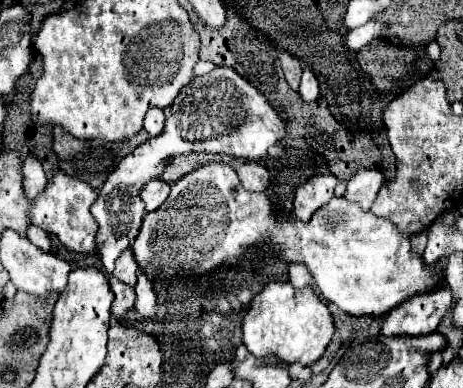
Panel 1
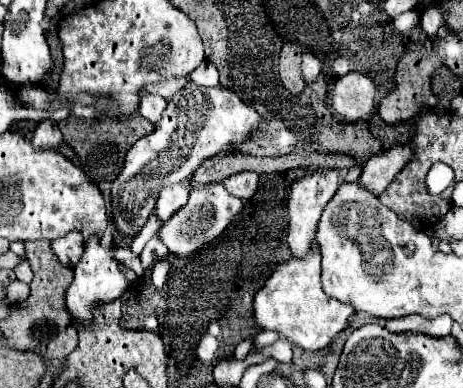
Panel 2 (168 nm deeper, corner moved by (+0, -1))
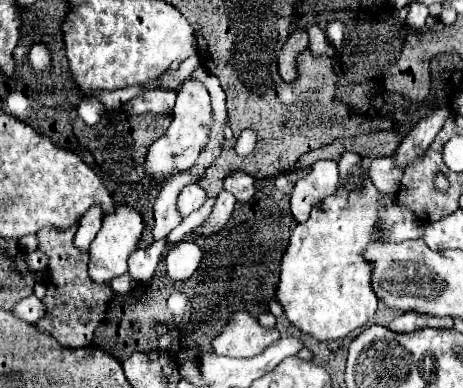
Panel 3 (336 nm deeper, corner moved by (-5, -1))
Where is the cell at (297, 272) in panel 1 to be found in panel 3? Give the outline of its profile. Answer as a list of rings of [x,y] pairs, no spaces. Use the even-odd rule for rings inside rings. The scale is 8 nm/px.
[[[318,160],[312,170],[300,178],[290,198],[290,210],[296,222],[308,220],[312,208],[320,206],[324,198],[334,196],[340,186],[338,164],[334,160]]]

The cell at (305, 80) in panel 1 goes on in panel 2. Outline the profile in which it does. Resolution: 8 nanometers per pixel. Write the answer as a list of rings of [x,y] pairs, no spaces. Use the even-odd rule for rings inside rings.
[[[305,52],[303,54],[303,76],[305,76],[305,82],[313,82],[319,76],[321,66],[323,66],[323,62],[321,62],[321,58],[317,54]]]

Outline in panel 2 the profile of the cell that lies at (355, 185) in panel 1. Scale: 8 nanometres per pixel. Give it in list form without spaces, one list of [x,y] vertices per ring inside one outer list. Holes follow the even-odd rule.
[[[393,144],[389,150],[371,156],[365,166],[363,174],[359,178],[359,184],[373,190],[377,196],[391,184],[393,176],[403,170],[403,166],[411,160],[413,152],[409,144]]]

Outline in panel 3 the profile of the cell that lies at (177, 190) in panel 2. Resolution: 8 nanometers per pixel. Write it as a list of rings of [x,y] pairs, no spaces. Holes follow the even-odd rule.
[[[188,184],[188,188],[180,190],[180,200],[176,202],[180,216],[188,216],[194,210],[198,210],[206,202],[206,192],[198,188],[198,184]]]

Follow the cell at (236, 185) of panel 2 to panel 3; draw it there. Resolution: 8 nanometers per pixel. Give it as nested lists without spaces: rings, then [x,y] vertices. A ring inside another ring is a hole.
[[[234,172],[224,178],[224,190],[232,192],[236,196],[236,200],[240,200],[240,202],[248,202],[256,192],[254,178],[244,172]]]

